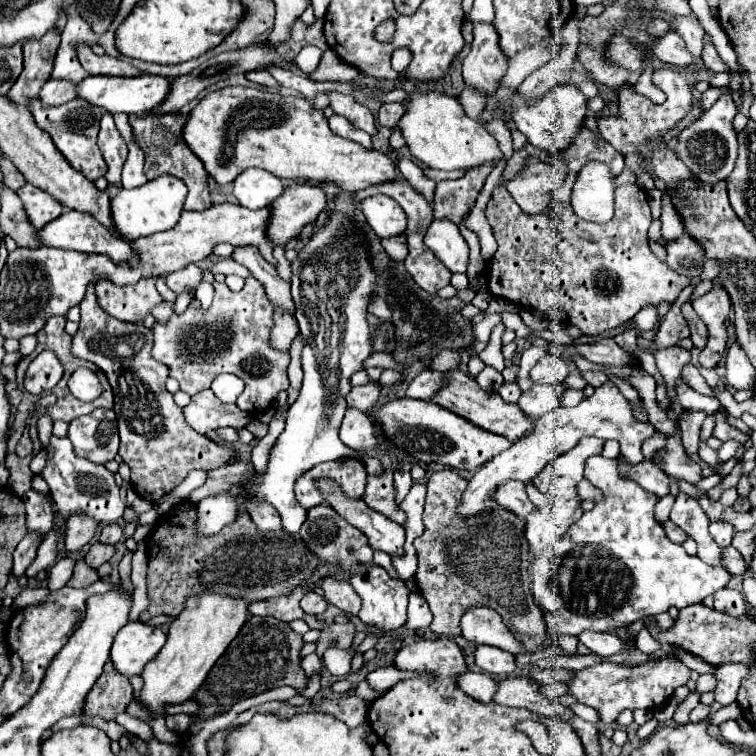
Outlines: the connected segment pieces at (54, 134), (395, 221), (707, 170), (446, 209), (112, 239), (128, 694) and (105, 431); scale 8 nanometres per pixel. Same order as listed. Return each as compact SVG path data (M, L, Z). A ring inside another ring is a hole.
M33 98L33 102L29 104L29 110L33 114L35 124L47 132L53 140L53 144L57 146L57 150L65 156L65 160L77 170L83 172L83 176L89 182L95 182L97 178L105 176L107 172L107 164L101 156L101 150L97 146L97 132L99 132L99 120L101 120L101 108L97 108L95 104L89 104L83 98L75 98L67 104L61 106L49 106L45 108L41 104L39 98Z
M385 194L371 196L361 202L361 210L379 238L391 238L405 232L405 212L393 198Z
M723 94L709 110L701 112L701 116L691 122L677 136L677 144L673 148L675 156L701 180L707 184L717 184L727 180L735 168L737 160L737 130L733 126L733 118L737 114L737 106L729 94Z
M479 166L477 170L469 170L461 180L445 180L437 182L433 210L437 220L451 220L453 224L461 224L469 210L475 206L475 200L485 184L485 178L493 166Z
M69 210L61 218L49 222L49 226L39 230L39 238L45 246L63 248L63 250L77 250L77 252L93 252L93 254L109 254L113 262L137 262L133 258L133 252L129 250L129 244L121 238L117 238L113 232L109 232L101 222L97 222L91 214Z
M107 660L103 666L103 674L87 694L83 712L85 716L101 716L105 720L113 720L117 714L125 712L131 700L133 688L129 684L129 678L119 674L113 662Z
M95 410L93 414L75 418L67 432L75 454L95 464L107 464L119 450L119 434L113 410Z

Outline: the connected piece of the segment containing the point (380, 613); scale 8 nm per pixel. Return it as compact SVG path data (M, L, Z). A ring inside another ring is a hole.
M371 566L365 574L353 576L349 580L349 584L355 588L355 592L361 596L363 606L359 612L359 620L363 624L367 624L369 628L373 628L379 634L387 634L387 632L395 632L397 628L401 628L405 624L405 610L407 610L407 596L409 596L409 588L403 580L391 580L387 576L387 572L379 566Z

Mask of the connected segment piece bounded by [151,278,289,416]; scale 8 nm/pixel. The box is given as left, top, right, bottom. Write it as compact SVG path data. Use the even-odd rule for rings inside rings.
M247 278L241 292L231 292L225 282L213 282L213 304L203 310L199 300L193 300L183 314L173 314L167 322L153 324L153 360L169 368L171 378L179 380L181 390L189 396L209 388L217 374L229 372L245 382L245 390L237 406L251 416L265 412L281 390L289 388L287 366L289 356L277 354L269 346L273 328L273 304L265 298L265 288L255 278Z

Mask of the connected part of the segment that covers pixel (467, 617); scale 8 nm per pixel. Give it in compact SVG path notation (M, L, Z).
M471 606L461 618L461 636L473 644L497 646L511 654L523 652L513 632L501 622L501 616L493 608Z

